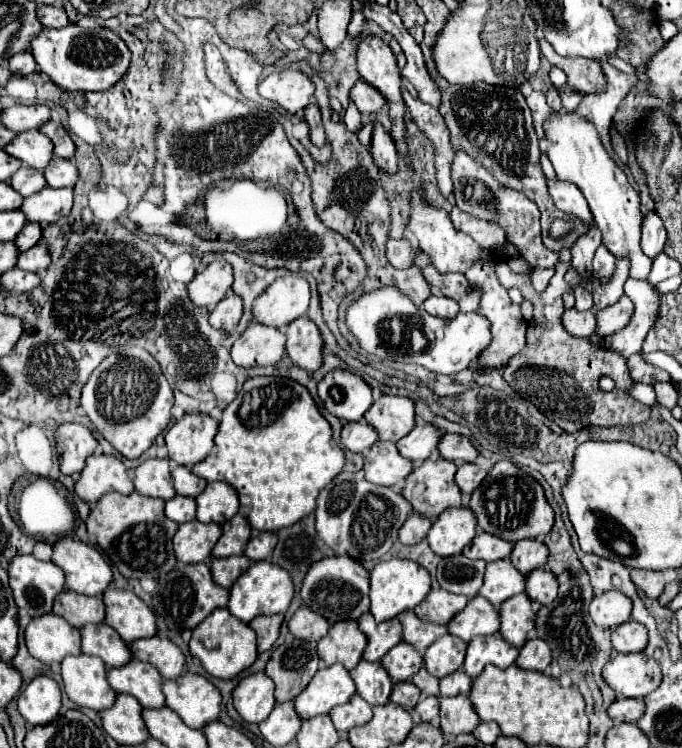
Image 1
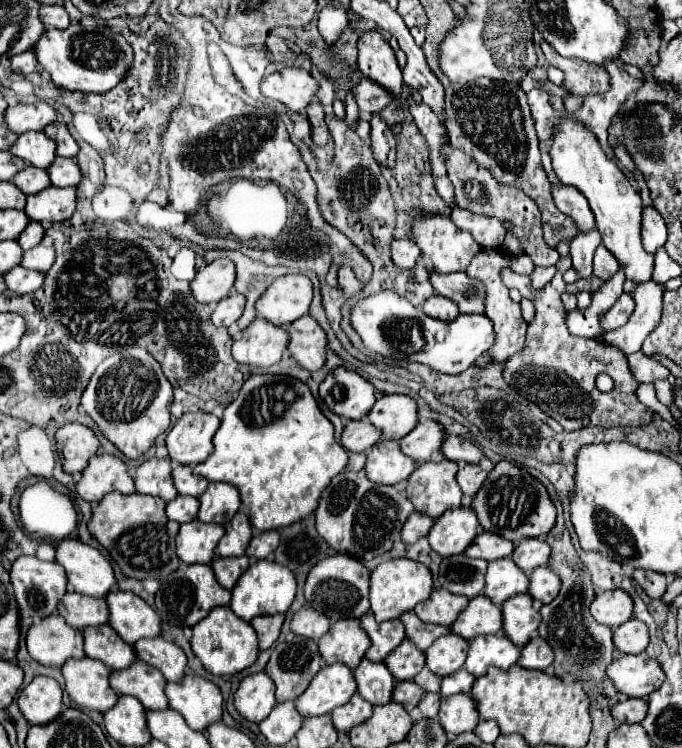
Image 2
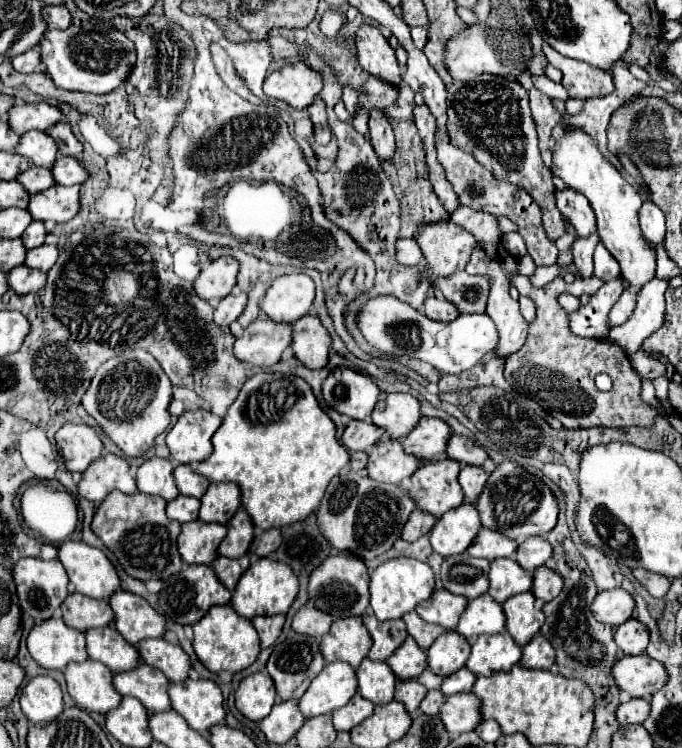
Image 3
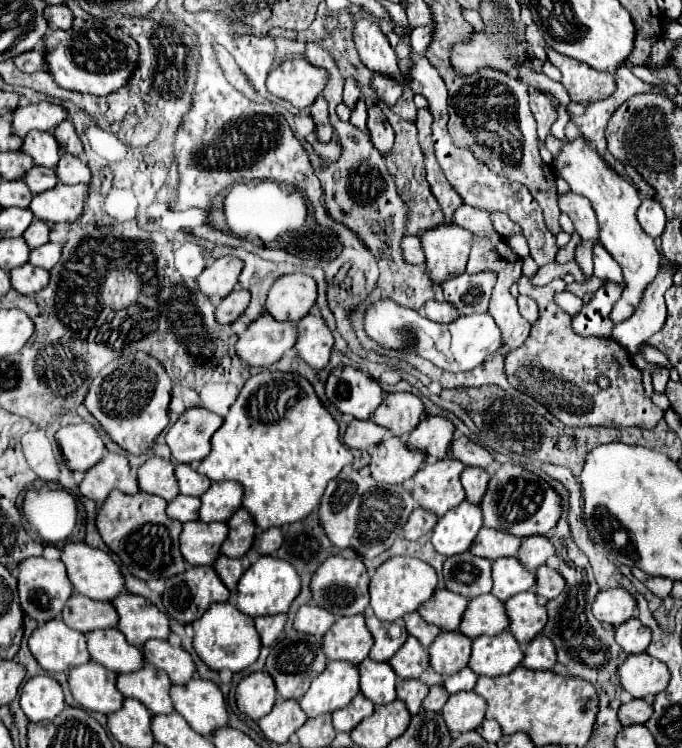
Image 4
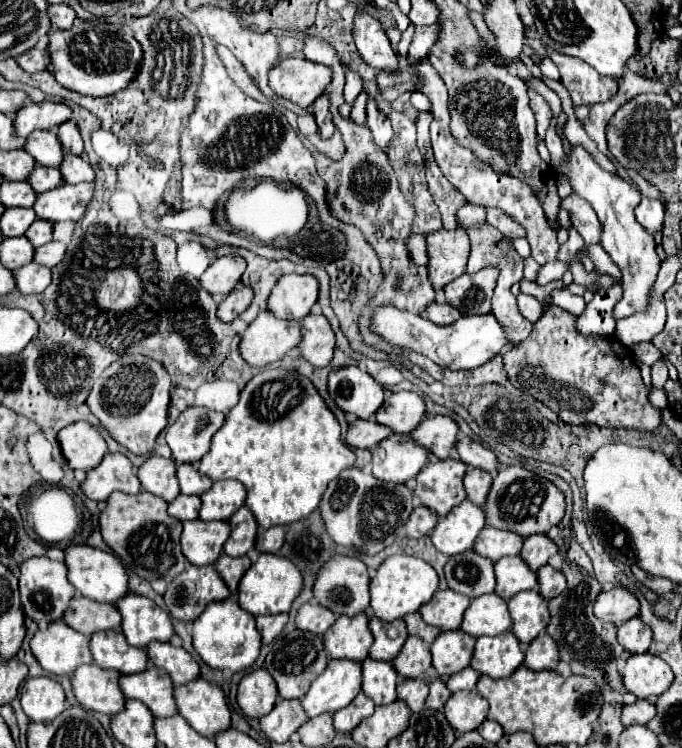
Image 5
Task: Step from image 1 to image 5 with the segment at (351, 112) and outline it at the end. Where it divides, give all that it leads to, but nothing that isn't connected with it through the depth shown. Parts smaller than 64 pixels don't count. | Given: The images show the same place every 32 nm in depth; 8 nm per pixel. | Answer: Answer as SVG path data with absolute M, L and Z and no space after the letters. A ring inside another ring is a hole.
M356 70L346 72L346 88L344 88L344 98L348 104L354 102L354 98L362 92L362 76Z

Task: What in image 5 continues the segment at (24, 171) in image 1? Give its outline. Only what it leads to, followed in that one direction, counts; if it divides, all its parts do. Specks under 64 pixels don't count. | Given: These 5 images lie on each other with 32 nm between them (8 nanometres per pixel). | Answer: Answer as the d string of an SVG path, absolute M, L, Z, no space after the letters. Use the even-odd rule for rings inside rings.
M40 164L32 170L32 176L28 178L28 182L32 184L32 188L36 188L38 194L64 186L64 178L58 168L46 168Z

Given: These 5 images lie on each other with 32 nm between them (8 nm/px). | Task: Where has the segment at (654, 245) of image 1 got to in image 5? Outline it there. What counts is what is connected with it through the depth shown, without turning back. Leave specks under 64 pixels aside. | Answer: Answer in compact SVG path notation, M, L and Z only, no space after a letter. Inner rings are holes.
M642 198L640 204L634 210L636 220L650 232L654 234L656 230L662 228L664 222L664 206L660 200L652 200L652 198Z

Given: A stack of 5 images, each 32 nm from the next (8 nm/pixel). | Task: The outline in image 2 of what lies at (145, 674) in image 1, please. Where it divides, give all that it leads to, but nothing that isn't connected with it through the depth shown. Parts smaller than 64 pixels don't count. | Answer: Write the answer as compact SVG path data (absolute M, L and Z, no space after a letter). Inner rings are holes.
M142 660L134 662L130 668L112 672L112 688L122 696L134 696L142 702L146 710L166 710L168 708L168 698L166 698L166 680L164 676L144 664Z

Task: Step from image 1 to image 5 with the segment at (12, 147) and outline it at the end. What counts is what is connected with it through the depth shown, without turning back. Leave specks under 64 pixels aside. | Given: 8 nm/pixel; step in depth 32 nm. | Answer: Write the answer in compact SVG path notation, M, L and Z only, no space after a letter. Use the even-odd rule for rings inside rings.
M36 130L26 140L26 152L34 156L42 166L58 168L64 160L64 148L52 130Z

